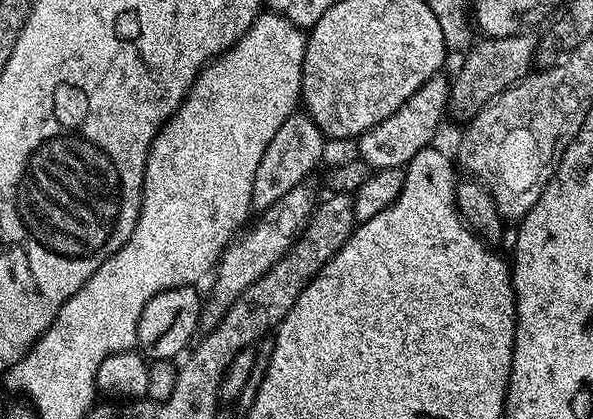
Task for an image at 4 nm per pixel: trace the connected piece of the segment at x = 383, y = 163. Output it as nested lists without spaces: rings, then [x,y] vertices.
[[[444,74],[433,75],[391,117],[379,121],[371,129],[367,129],[363,134],[357,136],[355,146],[356,154],[370,167],[370,169],[391,169],[392,167],[404,168],[405,164],[411,161],[427,146],[434,142],[437,130],[441,127],[441,118],[446,118],[449,106],[449,84],[448,78],[444,79]]]

